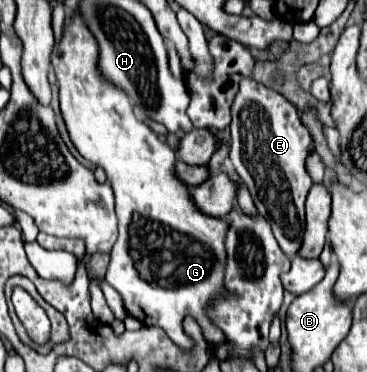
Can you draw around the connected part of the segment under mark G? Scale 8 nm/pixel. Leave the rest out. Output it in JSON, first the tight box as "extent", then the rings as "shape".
{"extent":[52,18,226,348],"shape":[[[74,18],[74,22],[66,22],[62,42],[54,48],[52,54],[52,66],[58,78],[62,118],[70,140],[80,156],[106,172],[106,178],[116,198],[118,240],[112,248],[112,264],[108,264],[106,282],[120,294],[124,310],[130,316],[134,316],[144,325],[160,326],[174,344],[184,348],[182,320],[184,316],[192,316],[200,324],[206,342],[210,346],[218,346],[224,342],[224,338],[222,332],[206,318],[206,306],[210,298],[226,294],[226,290],[222,290],[226,266],[226,220],[206,218],[204,214],[198,214],[198,210],[194,210],[194,202],[190,202],[190,188],[182,186],[182,182],[174,178],[174,150],[168,144],[160,142],[158,136],[134,116],[132,104],[126,94],[114,90],[108,82],[102,82],[102,78],[98,78],[98,66],[94,66],[94,62],[98,62],[98,46],[94,46],[90,30],[86,30],[86,26],[78,22],[78,18]]]}

